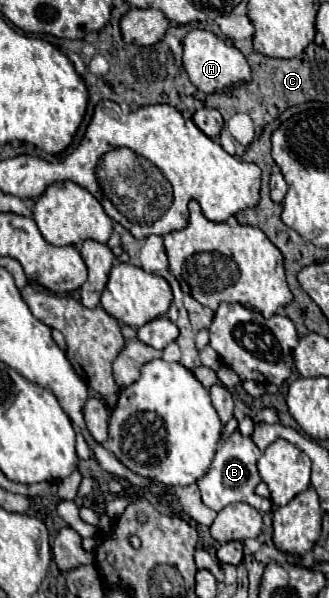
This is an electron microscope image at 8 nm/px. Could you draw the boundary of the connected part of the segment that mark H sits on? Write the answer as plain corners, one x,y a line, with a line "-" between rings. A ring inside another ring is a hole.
190,30
186,34
186,38
182,40
184,46
184,68
192,80
192,84
196,88
200,88
202,92
210,94
210,92
222,92
224,88
238,84
238,82
250,82
252,80
252,72
250,66
244,58
244,54
236,48
226,44
222,38
218,38
214,32
208,30

